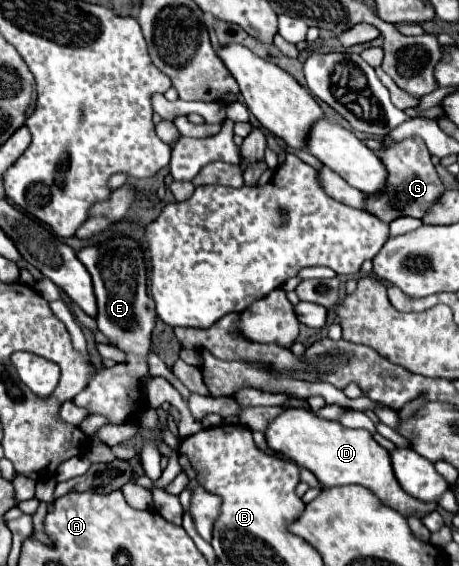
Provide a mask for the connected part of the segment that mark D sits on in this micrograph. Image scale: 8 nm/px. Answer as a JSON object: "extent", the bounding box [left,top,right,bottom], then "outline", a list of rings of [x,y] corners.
{"extent":[265,409,435,519],"outline":[[[291,409],[275,417],[269,427],[265,429],[267,443],[271,449],[277,453],[283,453],[285,457],[291,457],[297,465],[309,469],[319,483],[329,489],[337,485],[347,485],[347,483],[359,483],[371,489],[387,507],[397,509],[401,515],[411,517],[415,515],[417,519],[423,519],[427,513],[431,513],[435,507],[427,505],[411,495],[407,495],[401,487],[399,481],[393,475],[391,467],[391,453],[383,449],[369,431],[365,429],[347,429],[341,423],[321,419],[313,415],[311,411],[305,409]]]}

